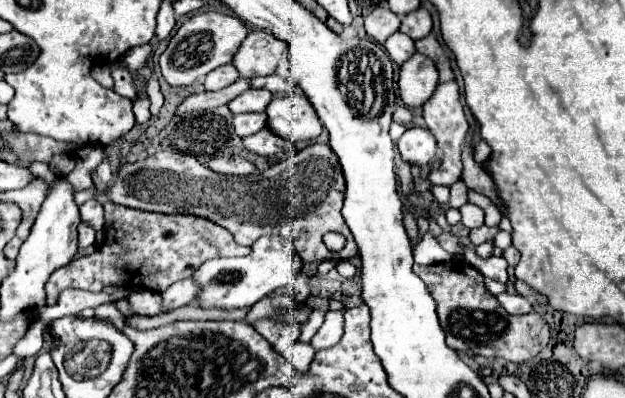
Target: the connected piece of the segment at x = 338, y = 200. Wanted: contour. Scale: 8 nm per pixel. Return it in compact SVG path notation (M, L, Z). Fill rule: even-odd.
M314 144L308 146L294 156L290 156L284 162L278 162L270 166L264 172L256 172L250 176L224 176L214 170L204 168L192 154L182 154L176 150L170 152L158 152L154 156L148 156L144 162L134 162L134 164L124 164L118 172L118 180L114 186L110 186L108 200L128 206L128 208L138 208L146 212L158 212L158 214L190 214L198 218L206 218L226 230L234 236L234 240L242 246L252 246L260 236L264 234L278 234L284 240L288 240L300 254L304 262L322 262L322 260L348 260L352 258L358 248L356 242L340 214L342 202L344 202L344 178L340 164L336 162L336 156L332 154L328 144ZM326 232L338 232L346 238L346 246L340 252L330 252L324 244L324 234Z

